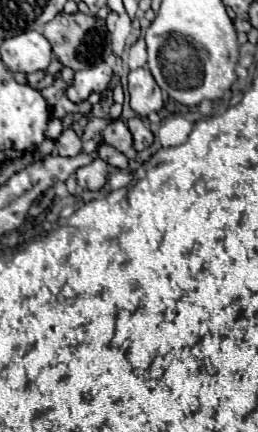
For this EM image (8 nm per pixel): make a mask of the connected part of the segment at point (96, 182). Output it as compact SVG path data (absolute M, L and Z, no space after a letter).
M95 158L91 164L79 168L75 172L75 178L83 190L101 190L107 182L107 174L109 174L107 162L103 162L101 158Z

